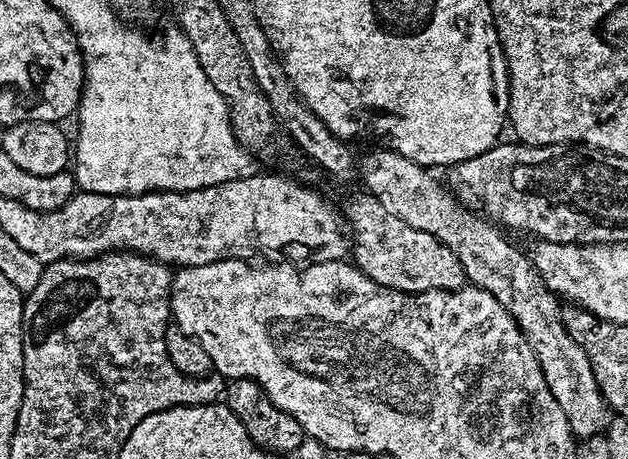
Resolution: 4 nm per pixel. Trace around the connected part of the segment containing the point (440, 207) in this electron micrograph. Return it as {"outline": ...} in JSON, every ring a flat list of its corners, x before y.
{"outline":[[373,149,377,150,359,162,364,189,373,194,391,216,399,216,403,224,411,224,411,228,419,228,419,232,427,232,451,248,459,264,463,264,466,279,479,289,491,292,491,296,507,308,527,344,531,344,531,352,535,352,539,368,543,368,547,388,551,388,551,396,559,400,559,408,563,408,563,416,567,416,567,424,574,435,588,440,602,433,610,425,611,411,605,405,605,397,601,395,583,348,571,340,563,324,557,295,545,287,530,257,516,250,492,221,454,198,442,183,441,187,426,167,415,164,415,160,407,160,407,156,399,156,394,150]]}

